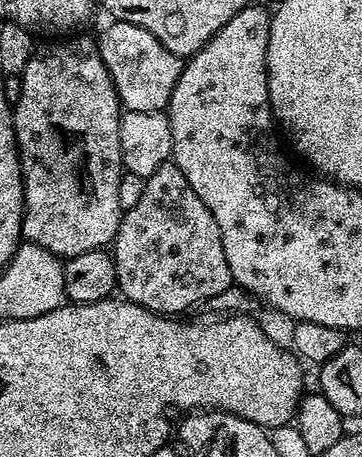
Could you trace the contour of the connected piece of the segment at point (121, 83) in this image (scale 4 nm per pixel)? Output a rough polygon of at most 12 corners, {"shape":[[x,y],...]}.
{"shape":[[116,20],[99,53],[128,112],[162,112],[184,61]]}

